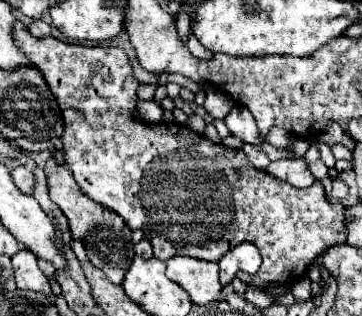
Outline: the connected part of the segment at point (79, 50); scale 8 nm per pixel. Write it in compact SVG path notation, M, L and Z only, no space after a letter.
M20 21L16 41L24 53L44 73L50 91L56 95L64 115L64 153L66 165L76 183L92 201L118 213L134 231L140 229L152 243L156 259L188 255L204 261L220 261L228 249L242 241L250 241L260 249L262 267L254 275L237 273L246 285L266 289L270 285L290 287L304 277L316 257L334 245L346 243L346 205L330 203L320 181L306 189L296 189L282 179L252 167L240 149L228 149L222 143L212 143L200 133L194 133L180 123L146 123L136 119L134 107L138 101L138 79L132 73L130 59L120 47L84 47L64 43L54 37L36 39Z

